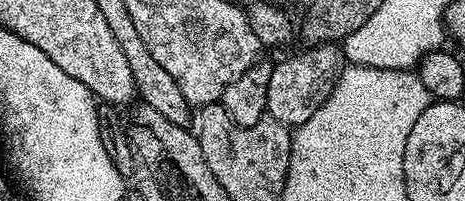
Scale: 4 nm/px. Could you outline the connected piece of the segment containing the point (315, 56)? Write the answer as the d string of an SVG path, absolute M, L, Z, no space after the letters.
M326 43L302 48L302 53L276 62L271 71L271 83L267 83L267 113L287 127L307 123L319 107L331 95L335 83L341 77L343 49L340 44Z

